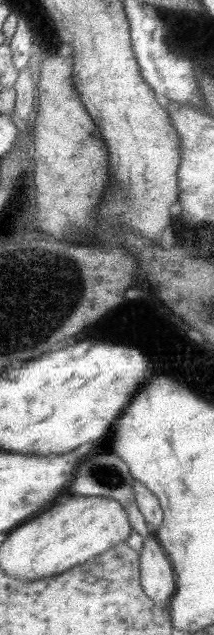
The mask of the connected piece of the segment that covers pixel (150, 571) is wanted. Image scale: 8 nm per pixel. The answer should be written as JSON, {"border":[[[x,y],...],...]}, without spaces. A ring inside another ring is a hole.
{"border":[[[152,535],[139,551],[139,583],[142,591],[163,610],[175,589],[174,573],[161,545]]]}

